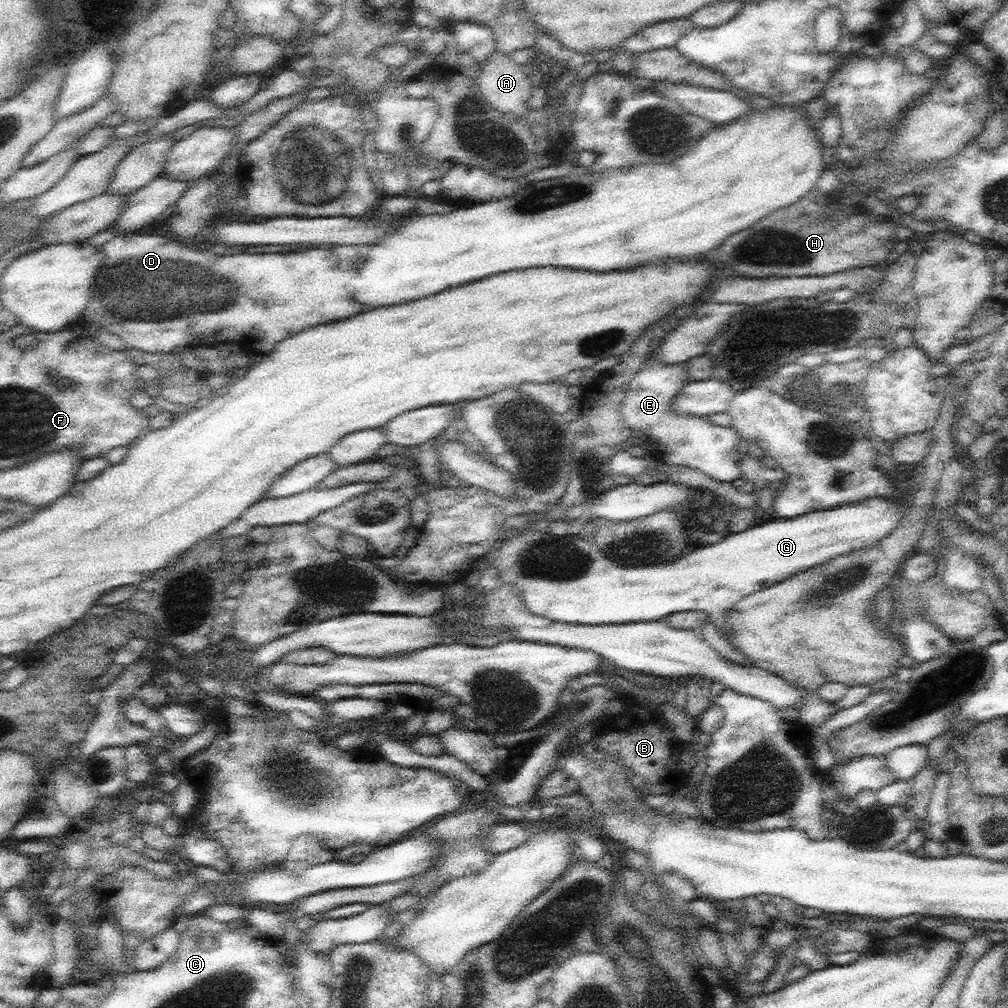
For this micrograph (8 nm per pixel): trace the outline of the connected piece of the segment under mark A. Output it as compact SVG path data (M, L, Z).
M494 51L480 64L479 75L476 79L482 96L496 110L503 113L514 113L519 117L527 118L531 111L529 100L534 90L534 86L530 81L530 67L516 63L509 54Z

